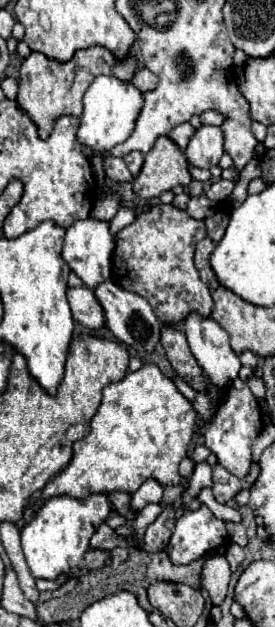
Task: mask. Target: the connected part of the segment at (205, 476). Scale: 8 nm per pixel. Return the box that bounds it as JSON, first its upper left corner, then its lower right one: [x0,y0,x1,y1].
[184,462,212,506]

